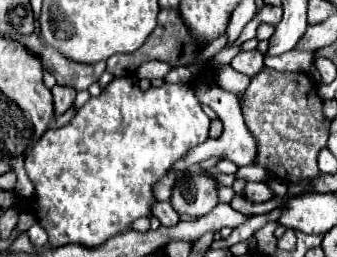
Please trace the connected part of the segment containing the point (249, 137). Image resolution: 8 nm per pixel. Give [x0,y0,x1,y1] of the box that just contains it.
[171,82,257,172]

